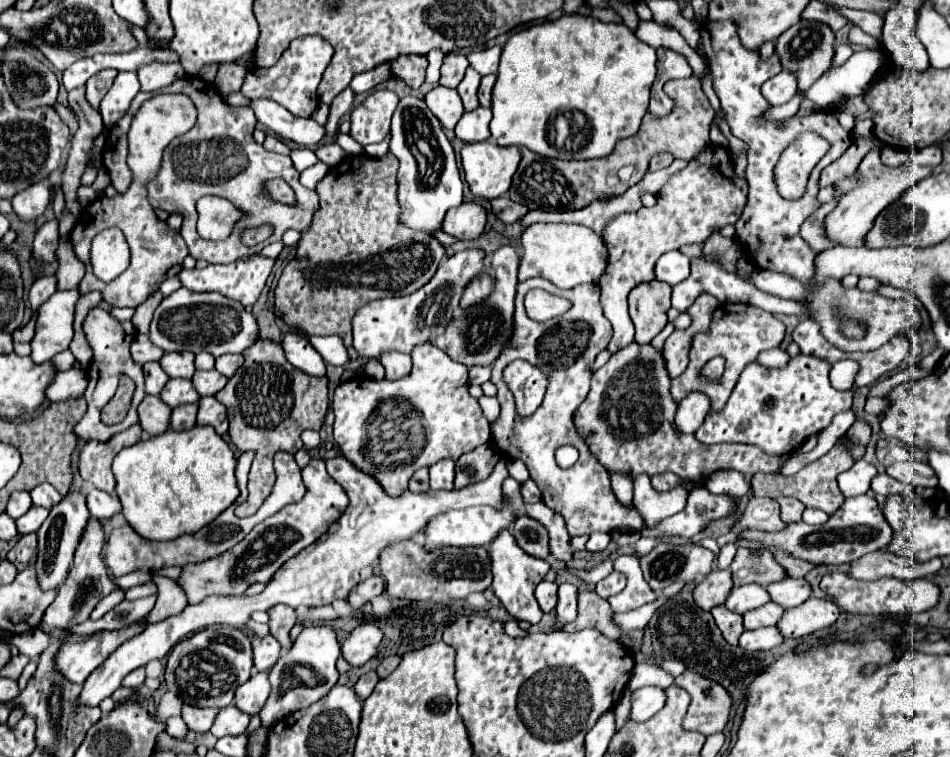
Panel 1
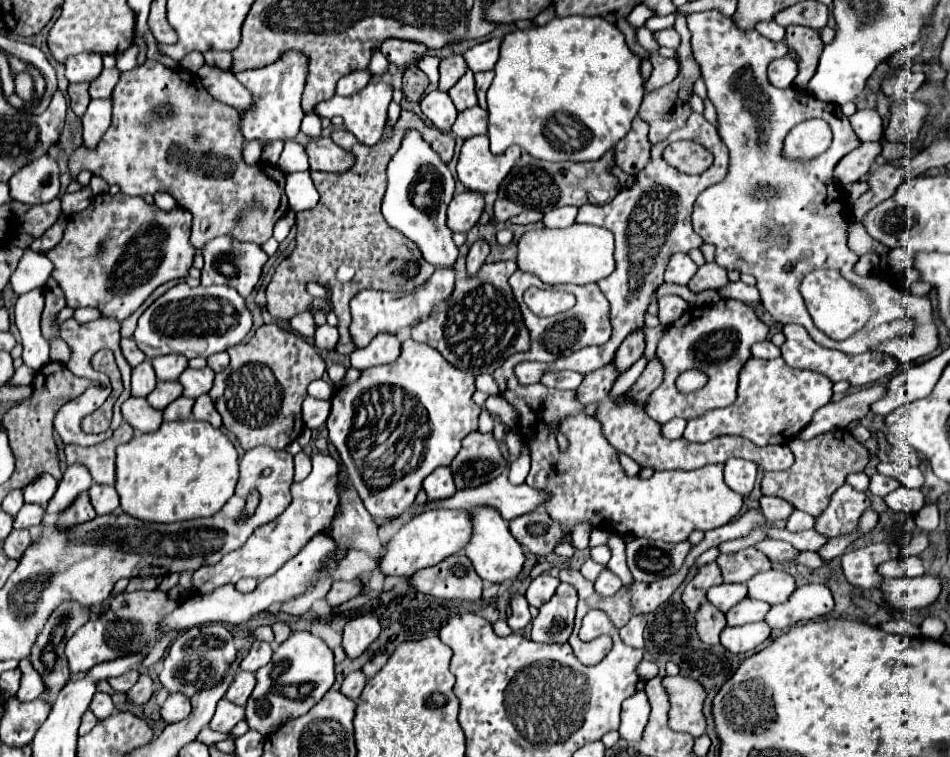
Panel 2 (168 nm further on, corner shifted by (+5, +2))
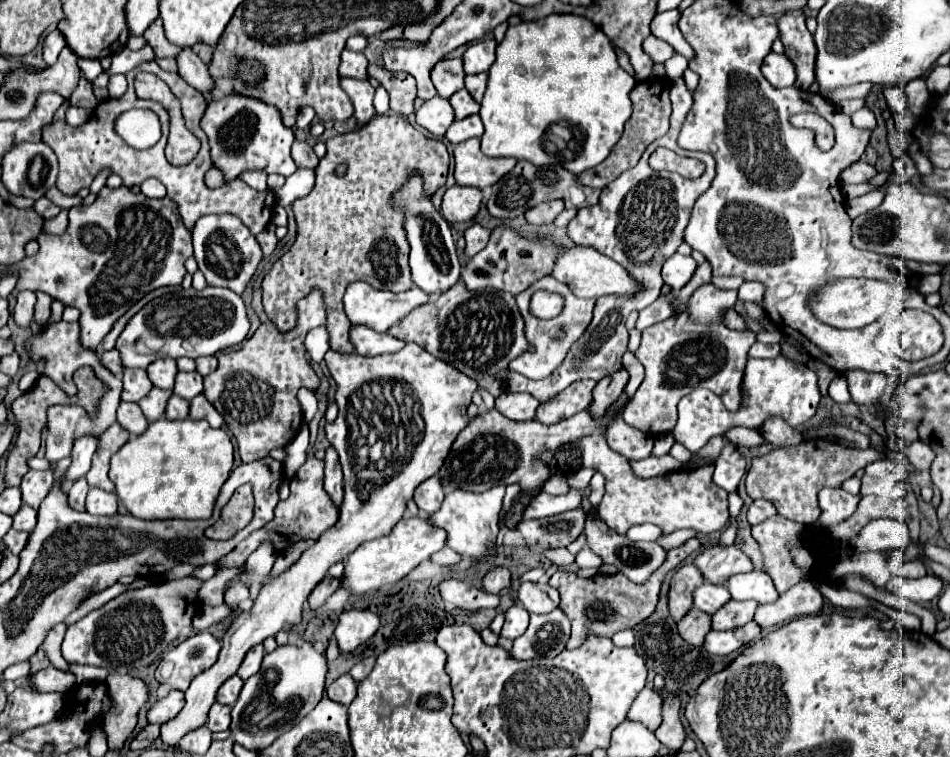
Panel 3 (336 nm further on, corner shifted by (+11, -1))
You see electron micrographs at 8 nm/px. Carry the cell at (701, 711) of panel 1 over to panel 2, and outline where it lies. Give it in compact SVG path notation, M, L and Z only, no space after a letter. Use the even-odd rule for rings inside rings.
M665 676L665 688L671 696L669 710L669 728L675 732L687 732L691 736L705 734L707 722L703 714L707 690L695 680L687 680L687 676Z

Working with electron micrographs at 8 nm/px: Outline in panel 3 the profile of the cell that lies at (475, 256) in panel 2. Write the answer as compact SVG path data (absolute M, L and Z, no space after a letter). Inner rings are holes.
M473 223L473 225L465 231L465 241L467 241L465 253L467 253L467 257L473 257L475 253L479 253L479 251L487 245L489 235L491 235L491 231L489 231L485 225Z

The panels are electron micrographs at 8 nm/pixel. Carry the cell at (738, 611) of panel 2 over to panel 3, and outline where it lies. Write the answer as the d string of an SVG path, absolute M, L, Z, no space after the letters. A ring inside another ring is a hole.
M729 599L719 611L715 611L711 615L711 629L727 631L727 629L743 627L745 623L753 621L755 609L757 609L757 603L753 603L753 601Z

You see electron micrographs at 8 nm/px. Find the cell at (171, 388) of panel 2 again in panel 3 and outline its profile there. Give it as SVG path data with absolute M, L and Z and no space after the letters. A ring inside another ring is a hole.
M153 387L149 391L149 395L145 395L145 399L139 401L139 407L143 409L145 417L149 423L157 421L163 417L165 413L165 405L167 405L167 399L171 397L173 391L165 391L165 389L159 389L159 387Z

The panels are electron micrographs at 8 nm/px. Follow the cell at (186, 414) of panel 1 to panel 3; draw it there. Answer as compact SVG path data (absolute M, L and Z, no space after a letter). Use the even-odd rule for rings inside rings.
M171 395L169 403L167 403L165 417L167 419L187 419L187 415L189 415L189 401L185 401L177 395Z

